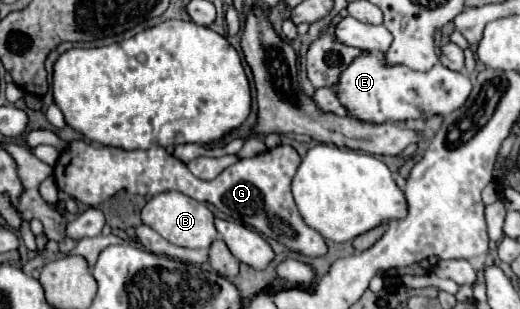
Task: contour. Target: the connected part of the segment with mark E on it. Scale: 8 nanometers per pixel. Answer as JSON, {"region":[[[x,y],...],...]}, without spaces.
{"region":[[[364,52],[340,74],[332,90],[352,118],[370,124],[384,124],[452,114],[466,102],[470,86],[470,78],[466,74],[452,72],[440,62],[428,72],[416,72],[404,64],[386,64],[386,56],[382,52]]]}

